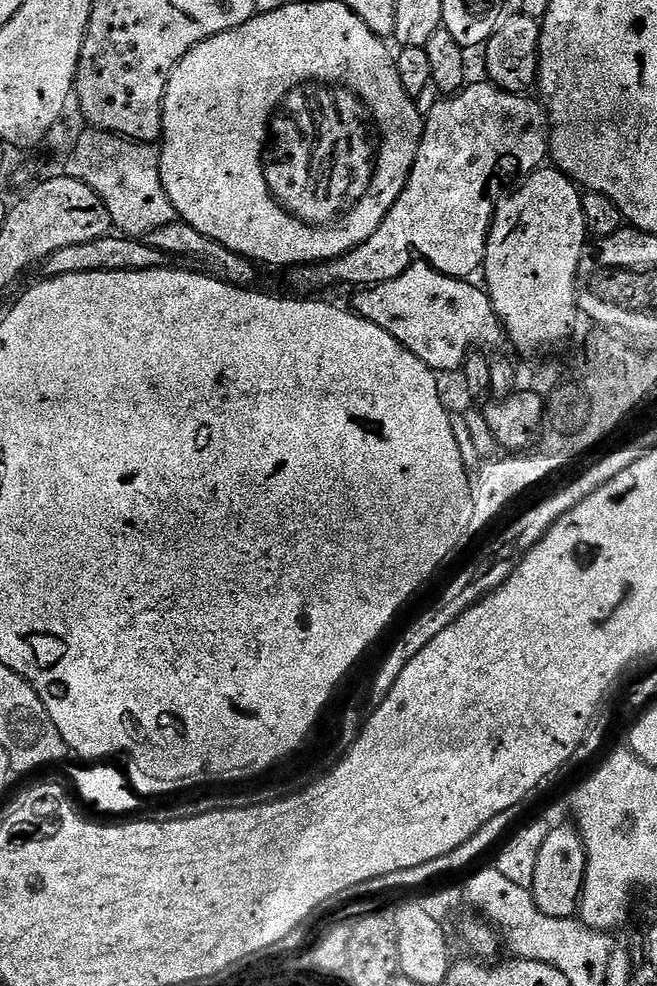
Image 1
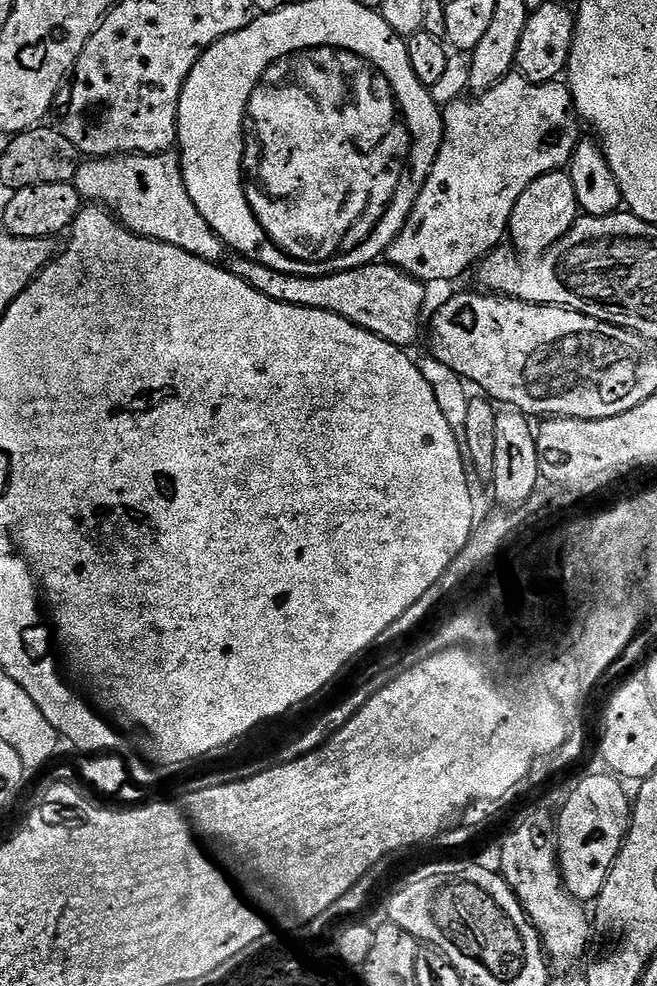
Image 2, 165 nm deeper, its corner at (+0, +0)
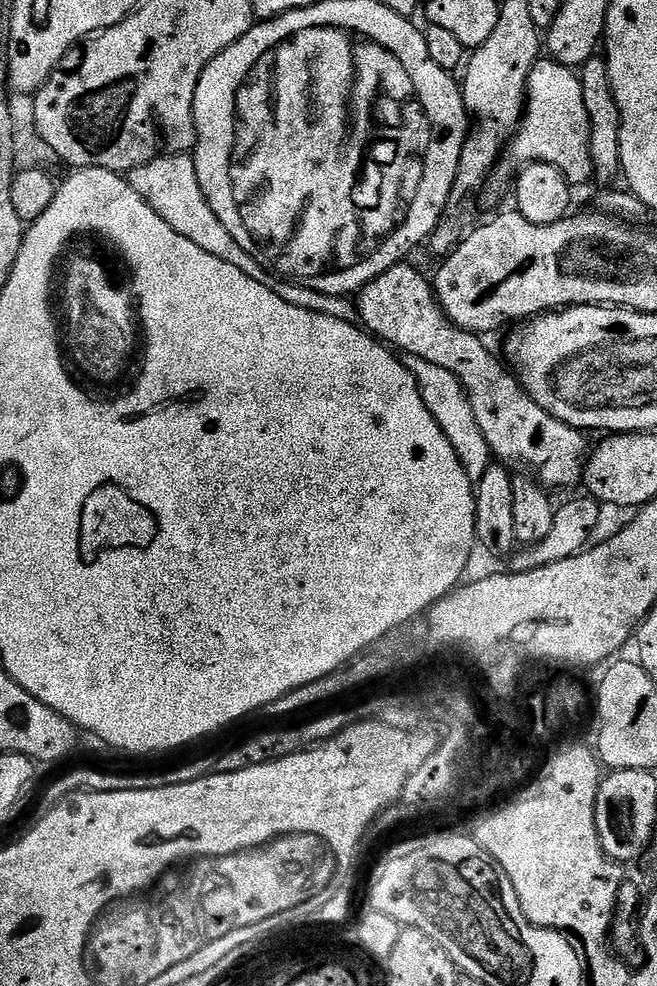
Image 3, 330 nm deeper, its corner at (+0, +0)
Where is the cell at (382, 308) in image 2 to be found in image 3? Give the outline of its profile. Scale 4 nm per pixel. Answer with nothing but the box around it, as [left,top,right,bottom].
[354,262,590,490]

